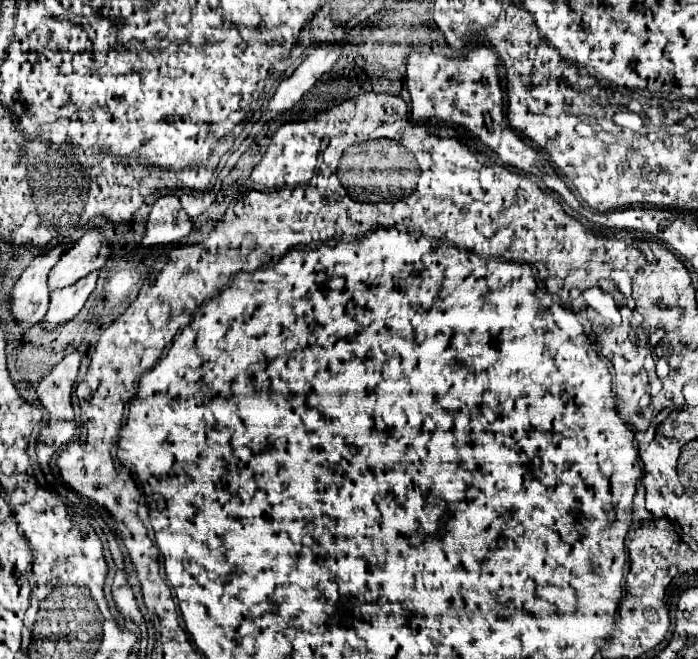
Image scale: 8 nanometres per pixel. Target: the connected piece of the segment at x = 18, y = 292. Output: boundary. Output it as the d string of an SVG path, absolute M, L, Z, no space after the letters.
M58 244L36 256L16 282L12 290L12 316L22 324L22 328L30 328L44 318L50 304L48 274L68 246L70 244Z

